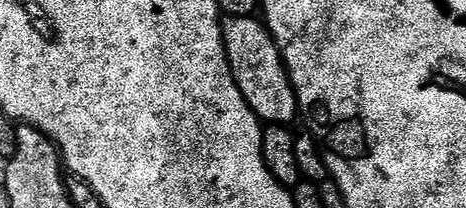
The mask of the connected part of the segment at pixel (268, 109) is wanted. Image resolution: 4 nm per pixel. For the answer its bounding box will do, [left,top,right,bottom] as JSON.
[221,16,299,126]

